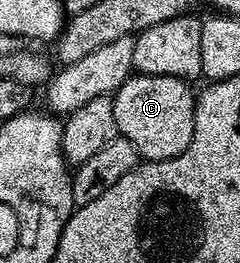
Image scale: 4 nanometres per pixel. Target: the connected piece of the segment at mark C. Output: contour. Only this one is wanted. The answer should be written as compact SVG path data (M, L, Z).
M133 73L111 95L116 133L134 144L143 161L170 160L190 148L194 136L196 94L188 86L191 85L183 78Z

